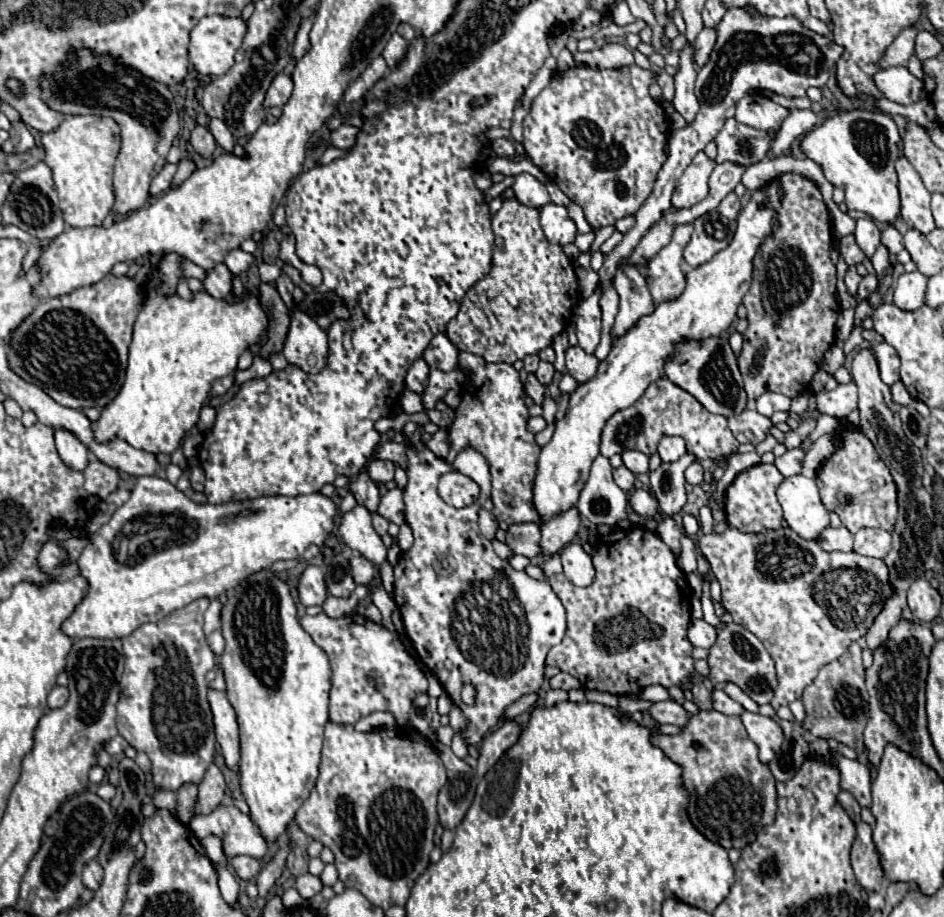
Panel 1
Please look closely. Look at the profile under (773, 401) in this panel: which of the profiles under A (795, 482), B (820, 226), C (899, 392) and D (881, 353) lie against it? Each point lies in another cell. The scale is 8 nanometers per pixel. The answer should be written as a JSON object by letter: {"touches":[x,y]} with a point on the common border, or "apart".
{"A":"apart","B":{"touches":[772,391]},"C":"apart","D":"apart"}

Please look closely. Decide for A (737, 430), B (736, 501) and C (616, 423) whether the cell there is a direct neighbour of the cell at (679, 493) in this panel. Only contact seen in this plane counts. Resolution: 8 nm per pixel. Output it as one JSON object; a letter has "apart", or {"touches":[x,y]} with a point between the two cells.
{"A":"apart","B":"apart","C":{"touches":[692,453]}}

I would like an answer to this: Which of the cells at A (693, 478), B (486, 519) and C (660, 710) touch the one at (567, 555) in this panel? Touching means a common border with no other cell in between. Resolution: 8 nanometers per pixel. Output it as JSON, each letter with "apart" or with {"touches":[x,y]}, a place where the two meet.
{"A":"apart","B":"apart","C":"apart"}

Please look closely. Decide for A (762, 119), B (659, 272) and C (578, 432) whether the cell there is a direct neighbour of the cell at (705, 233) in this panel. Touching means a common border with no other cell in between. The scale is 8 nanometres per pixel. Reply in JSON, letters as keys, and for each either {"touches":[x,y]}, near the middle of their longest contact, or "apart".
{"A":"apart","B":{"touches":[687,244]},"C":{"touches":[720,250]}}

